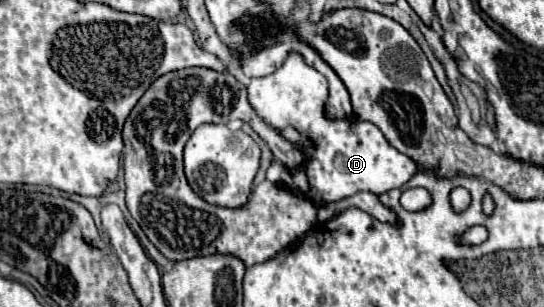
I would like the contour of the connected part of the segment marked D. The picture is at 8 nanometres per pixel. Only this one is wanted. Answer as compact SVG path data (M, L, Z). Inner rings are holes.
M288 53L284 65L278 69L278 73L260 77L260 79L252 79L248 85L248 103L252 105L252 109L258 113L258 117L270 125L272 129L276 129L280 133L280 137L284 137L286 141L290 141L292 145L296 145L304 157L306 163L302 167L302 171L288 171L288 167L284 167L280 161L272 161L270 167L266 169L266 179L274 181L274 183L286 183L292 191L302 191L302 195L306 195L308 199L312 199L312 203L316 205L316 191L318 191L318 203L330 203L330 201L340 201L344 197L350 197L358 191L370 191L376 195L382 195L390 189L402 187L418 169L418 165L414 165L414 161L410 161L410 157L402 155L400 151L396 151L382 135L382 131L362 119L328 119L324 115L324 103L328 99L328 83L326 77L318 71L314 71L310 65L304 63L300 53Z

